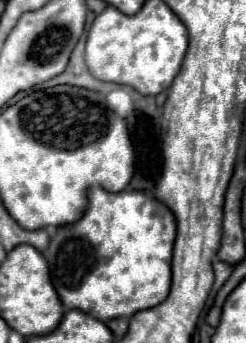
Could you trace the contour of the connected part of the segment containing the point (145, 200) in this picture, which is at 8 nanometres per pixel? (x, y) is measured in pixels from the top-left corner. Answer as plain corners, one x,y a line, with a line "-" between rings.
91,187
85,215
77,223
61,227
45,251
45,259
49,261
51,269
51,281
61,297
61,303
67,309
79,309
107,323
115,317
131,317
137,311
165,301
171,285
171,251
175,233
175,215
157,197
133,189
109,193
103,187

